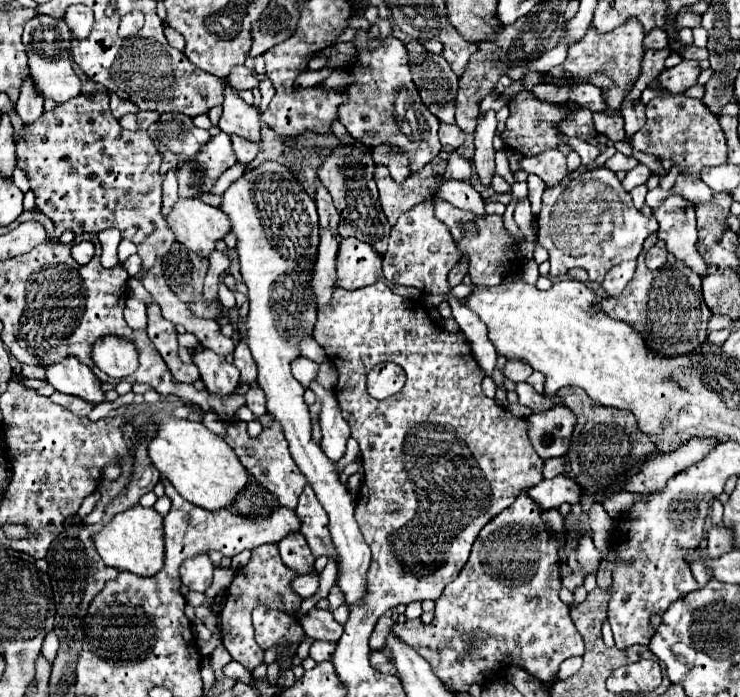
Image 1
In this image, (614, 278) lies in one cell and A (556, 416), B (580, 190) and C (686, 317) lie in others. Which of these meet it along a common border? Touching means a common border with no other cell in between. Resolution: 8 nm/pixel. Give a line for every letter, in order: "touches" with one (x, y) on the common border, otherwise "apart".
A: apart
B: touches (614, 265)
C: touches (627, 284)

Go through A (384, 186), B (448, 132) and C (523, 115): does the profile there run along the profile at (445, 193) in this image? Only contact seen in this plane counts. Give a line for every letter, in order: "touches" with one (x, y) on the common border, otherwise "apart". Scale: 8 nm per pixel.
A: touches (437, 186)
B: apart
C: apart

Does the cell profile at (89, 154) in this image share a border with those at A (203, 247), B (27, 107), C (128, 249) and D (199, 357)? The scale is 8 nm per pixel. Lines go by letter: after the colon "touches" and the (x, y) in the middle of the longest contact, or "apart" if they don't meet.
A: touches (169, 228)
B: touches (35, 120)
C: touches (132, 242)
D: touches (214, 351)

